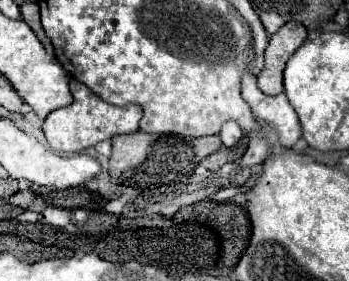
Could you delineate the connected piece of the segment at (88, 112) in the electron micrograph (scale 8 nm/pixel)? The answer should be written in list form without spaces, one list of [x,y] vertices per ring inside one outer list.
[[[71,79],[69,87],[71,87],[71,93],[73,93],[75,99],[87,99],[87,101],[79,101],[79,105],[83,105],[83,109],[75,109],[75,99],[73,99],[73,103],[69,107],[55,109],[53,113],[47,115],[47,123],[43,123],[43,133],[47,129],[47,135],[45,135],[47,143],[55,151],[79,153],[79,151],[83,151],[87,147],[97,145],[103,139],[111,139],[111,137],[123,135],[123,133],[135,133],[139,129],[139,121],[141,121],[141,109],[139,109],[139,105],[117,107],[117,105],[105,103],[103,99],[99,99],[91,89],[87,89],[77,79]]]

